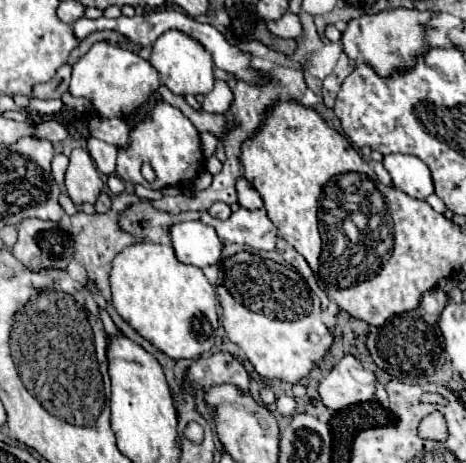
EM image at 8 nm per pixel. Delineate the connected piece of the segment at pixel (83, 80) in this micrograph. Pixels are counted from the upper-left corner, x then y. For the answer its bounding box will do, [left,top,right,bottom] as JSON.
[69,43,159,117]

